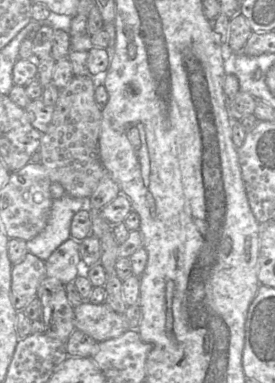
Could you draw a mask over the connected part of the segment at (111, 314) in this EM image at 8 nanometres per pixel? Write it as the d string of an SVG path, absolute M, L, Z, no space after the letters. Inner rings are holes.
M89 301L74 308L74 325L75 329L89 335L96 342L117 338L129 330L125 314L115 312L106 303L96 305Z

